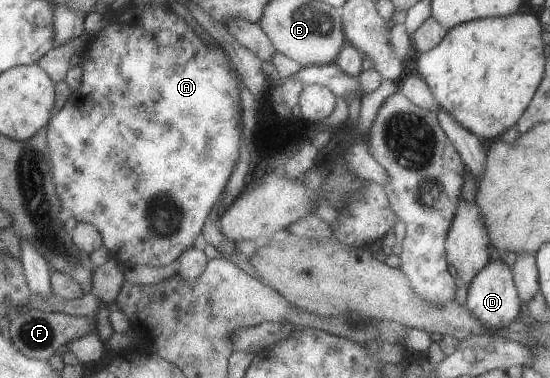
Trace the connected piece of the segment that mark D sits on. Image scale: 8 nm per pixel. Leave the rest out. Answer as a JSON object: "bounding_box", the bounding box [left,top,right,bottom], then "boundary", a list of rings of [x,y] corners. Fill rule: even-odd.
{"bounding_box":[466,259,523,332],"boundary":[[[501,259],[488,262],[482,270],[476,274],[472,282],[467,286],[466,310],[472,314],[472,318],[482,324],[486,330],[496,332],[510,324],[516,316],[522,313],[523,305],[518,297],[510,268]]]}

